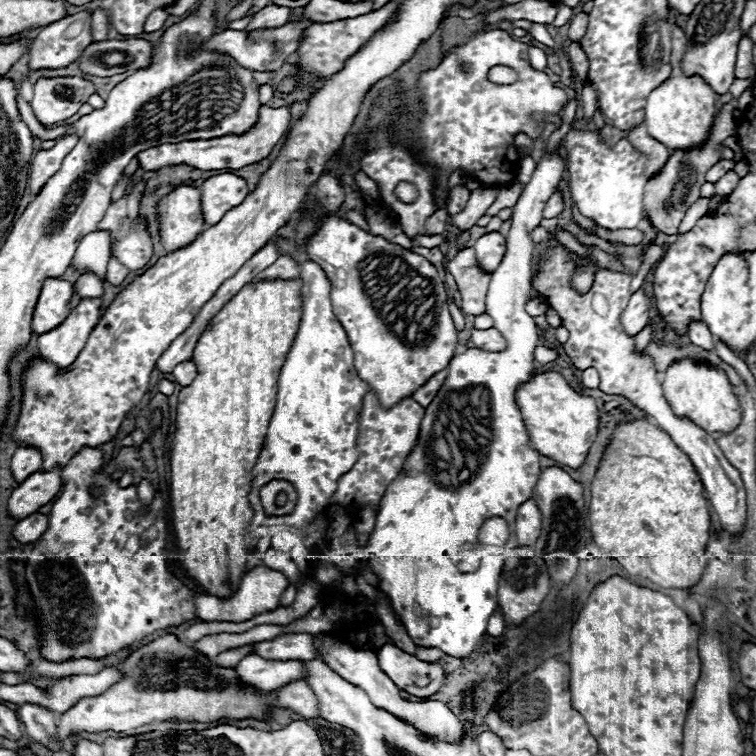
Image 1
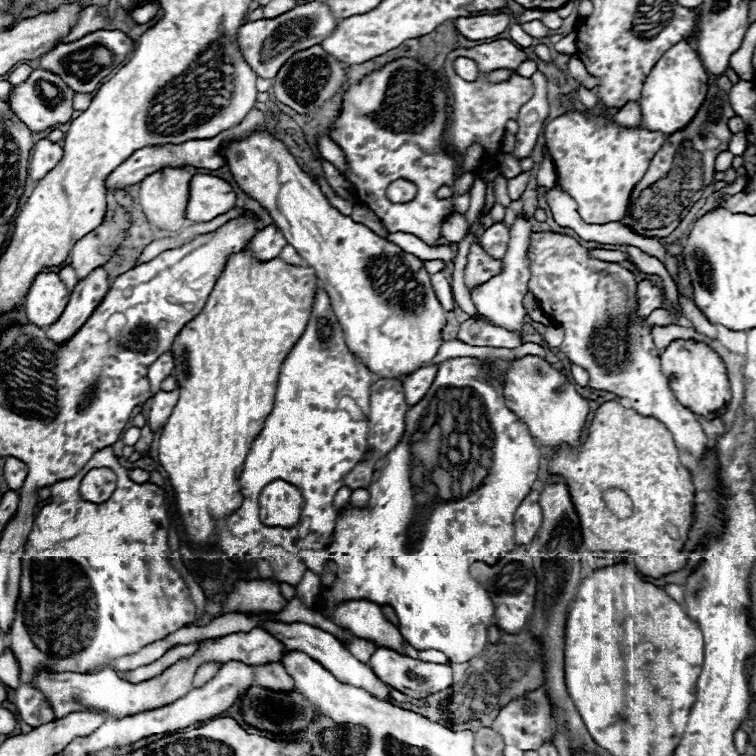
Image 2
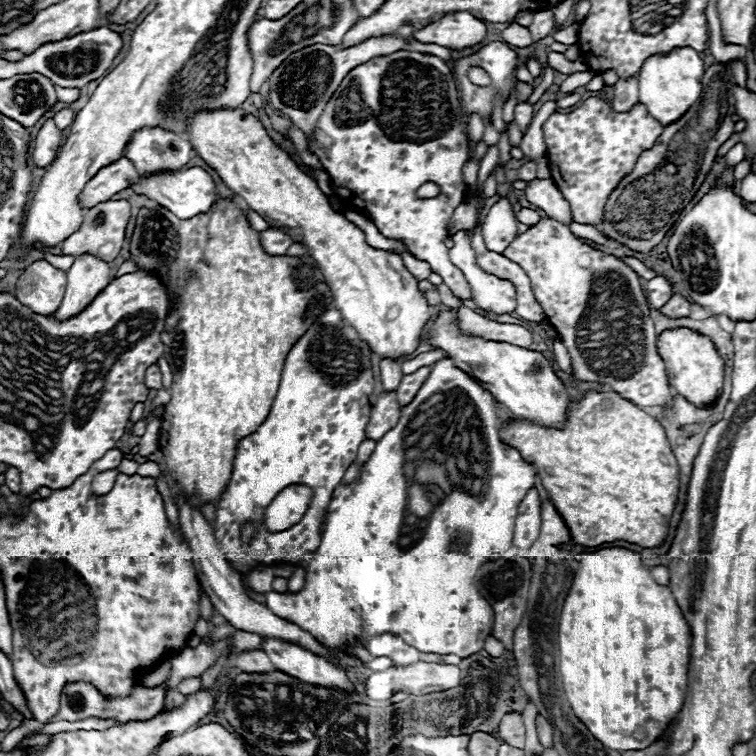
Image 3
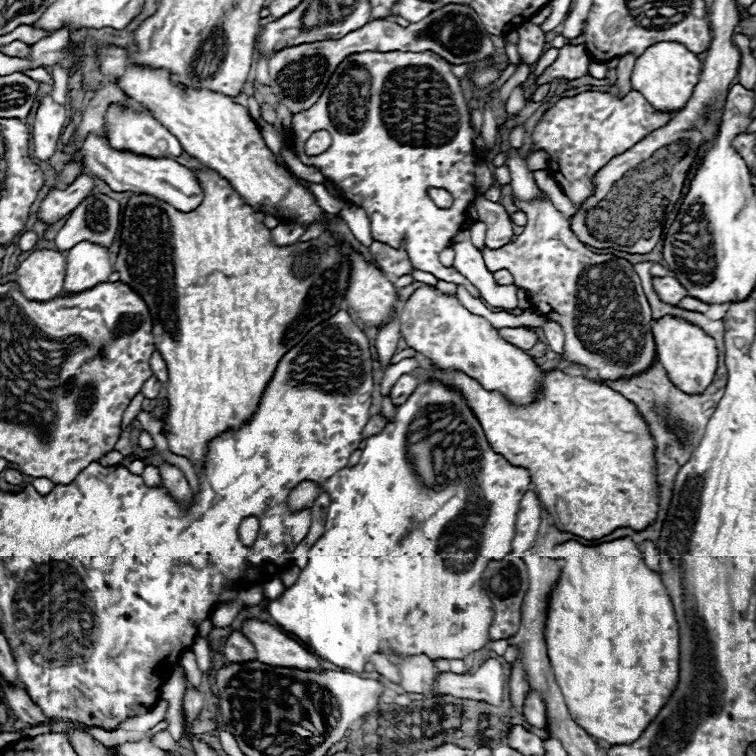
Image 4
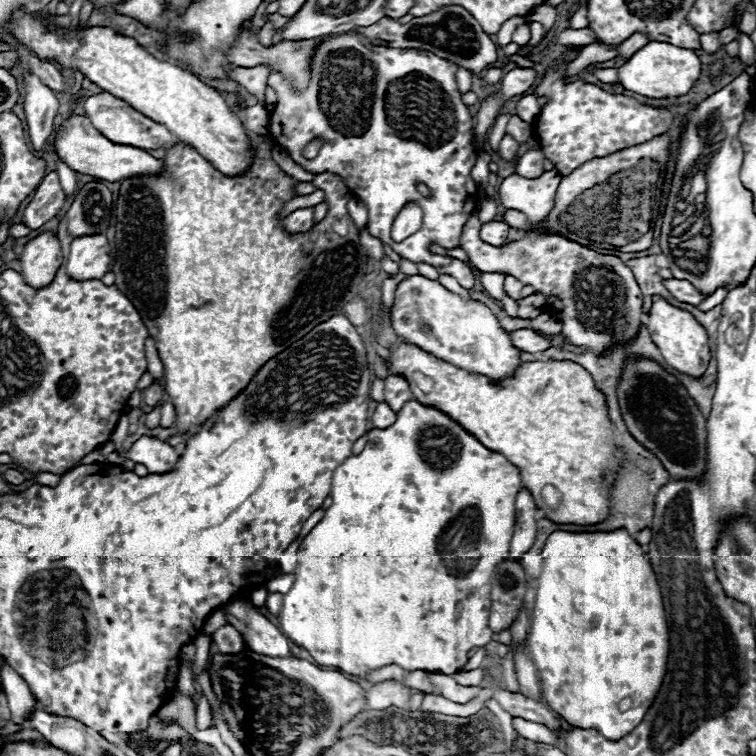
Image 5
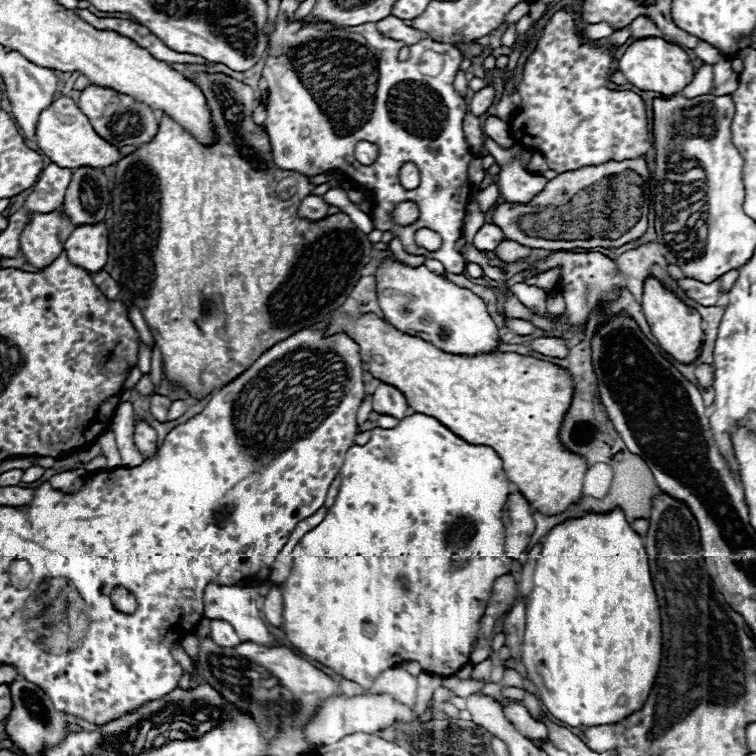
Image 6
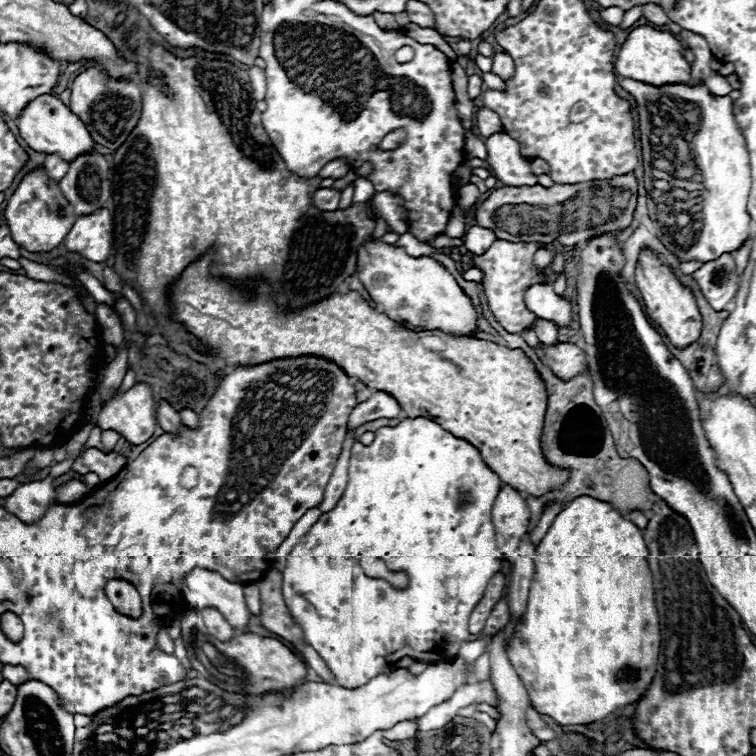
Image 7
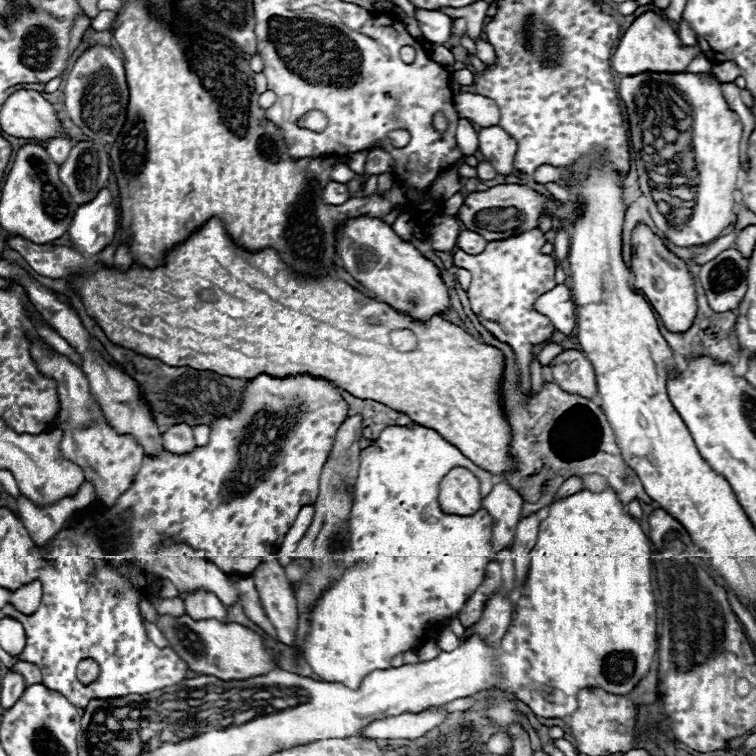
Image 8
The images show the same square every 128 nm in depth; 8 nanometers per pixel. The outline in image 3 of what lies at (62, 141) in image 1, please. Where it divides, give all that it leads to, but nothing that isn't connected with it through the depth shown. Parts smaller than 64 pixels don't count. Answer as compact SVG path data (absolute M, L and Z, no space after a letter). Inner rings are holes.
M48 118L36 140L34 140L34 150L32 150L32 160L36 166L48 166L54 162L54 158L58 156L58 150L60 150L60 144L62 144L62 132L56 128L54 120Z

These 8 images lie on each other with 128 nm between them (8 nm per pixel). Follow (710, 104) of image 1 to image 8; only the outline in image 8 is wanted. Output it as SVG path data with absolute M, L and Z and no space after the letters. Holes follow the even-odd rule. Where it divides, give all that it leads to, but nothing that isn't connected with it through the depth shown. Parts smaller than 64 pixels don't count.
M648 10L644 14L640 14L630 26L628 30L622 34L616 52L610 58L610 66L622 74L622 76L634 76L640 72L682 72L686 70L686 66L698 56L698 46L684 46L680 42L678 32L670 26L656 26L654 24L654 12Z

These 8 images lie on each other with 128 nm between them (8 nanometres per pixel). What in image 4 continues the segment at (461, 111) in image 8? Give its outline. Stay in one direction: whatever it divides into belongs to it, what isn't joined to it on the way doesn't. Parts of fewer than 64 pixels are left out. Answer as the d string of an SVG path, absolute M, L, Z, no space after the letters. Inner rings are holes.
M510 148L506 166L510 170L510 186L522 200L532 200L540 190L532 178L532 172L526 166L526 160L518 156L516 148Z

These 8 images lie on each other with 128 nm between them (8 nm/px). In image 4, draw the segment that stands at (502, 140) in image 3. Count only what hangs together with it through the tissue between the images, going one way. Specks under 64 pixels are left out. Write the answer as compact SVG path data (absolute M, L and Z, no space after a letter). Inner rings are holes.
M520 61L516 72L509 78L509 80L500 89L500 98L506 103L512 90L527 81L530 74L530 67L524 62Z

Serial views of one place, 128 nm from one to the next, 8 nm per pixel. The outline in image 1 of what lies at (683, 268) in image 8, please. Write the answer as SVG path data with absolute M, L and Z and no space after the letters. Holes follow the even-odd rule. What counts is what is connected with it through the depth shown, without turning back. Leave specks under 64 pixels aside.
M680 358L664 372L664 396L678 416L688 416L706 432L730 432L740 422L740 402L732 392L724 370L706 362L694 362L692 358Z

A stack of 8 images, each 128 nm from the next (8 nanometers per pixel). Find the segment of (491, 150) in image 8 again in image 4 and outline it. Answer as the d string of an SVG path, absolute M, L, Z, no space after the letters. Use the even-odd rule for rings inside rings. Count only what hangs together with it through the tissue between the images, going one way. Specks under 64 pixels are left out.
M516 88L516 90L512 90L512 94L510 94L510 98L506 100L506 114L510 116L510 114L518 114L522 108L524 108L524 92L522 92L522 88ZM512 194L512 202L526 214L528 222L514 242L496 250L486 246L480 250L486 268L490 272L506 268L514 284L530 292L530 302L562 326L568 360L596 370L600 378L612 380L646 370L654 356L652 312L634 266L614 254L590 252L546 196L524 202Z

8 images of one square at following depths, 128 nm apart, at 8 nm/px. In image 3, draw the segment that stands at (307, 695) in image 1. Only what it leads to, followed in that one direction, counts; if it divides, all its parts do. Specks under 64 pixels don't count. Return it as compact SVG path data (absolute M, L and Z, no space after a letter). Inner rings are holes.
M244 650L236 656L236 668L244 672L270 672L276 670L262 650Z

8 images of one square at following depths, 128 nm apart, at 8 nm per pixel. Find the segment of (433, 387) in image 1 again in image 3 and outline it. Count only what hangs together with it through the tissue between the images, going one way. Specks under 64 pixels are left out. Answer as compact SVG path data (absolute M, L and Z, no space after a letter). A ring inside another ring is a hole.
M424 366L420 370L416 370L414 374L408 374L408 376L402 376L402 382L396 390L396 396L398 396L398 404L400 406L406 406L410 404L410 400L416 396L418 388L424 384L426 376L430 374L430 366Z

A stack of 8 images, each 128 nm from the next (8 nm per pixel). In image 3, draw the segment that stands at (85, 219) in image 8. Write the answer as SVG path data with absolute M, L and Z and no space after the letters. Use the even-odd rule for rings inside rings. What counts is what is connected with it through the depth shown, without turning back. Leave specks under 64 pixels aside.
M92 254L76 256L74 264L68 270L66 292L64 292L60 308L56 310L56 318L70 318L70 316L78 314L110 282L112 282L112 276L110 276L108 262L104 262Z

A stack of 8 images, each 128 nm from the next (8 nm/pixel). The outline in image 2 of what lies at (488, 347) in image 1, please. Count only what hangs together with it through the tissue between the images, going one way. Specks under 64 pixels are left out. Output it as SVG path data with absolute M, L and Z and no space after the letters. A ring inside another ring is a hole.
M470 318L460 324L460 330L456 338L464 344L472 346L494 346L494 348L518 348L522 344L522 338L506 328L494 326L486 320Z

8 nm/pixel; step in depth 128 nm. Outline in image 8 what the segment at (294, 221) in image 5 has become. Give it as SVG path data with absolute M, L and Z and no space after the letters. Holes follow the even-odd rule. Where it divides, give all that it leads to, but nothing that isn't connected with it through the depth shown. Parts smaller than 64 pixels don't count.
M330 182L330 184L324 188L322 198L324 198L326 204L340 206L340 204L344 204L348 198L352 198L352 192L350 192L348 186L342 184L342 182Z

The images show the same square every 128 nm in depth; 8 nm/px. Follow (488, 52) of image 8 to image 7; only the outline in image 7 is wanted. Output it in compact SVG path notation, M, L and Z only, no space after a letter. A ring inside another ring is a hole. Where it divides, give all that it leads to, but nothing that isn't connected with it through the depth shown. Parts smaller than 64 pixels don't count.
M504 52L494 54L492 56L492 72L498 74L502 80L510 78L514 74L514 62L512 62L512 58L508 54L504 54Z

